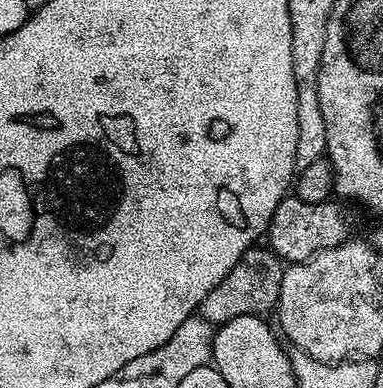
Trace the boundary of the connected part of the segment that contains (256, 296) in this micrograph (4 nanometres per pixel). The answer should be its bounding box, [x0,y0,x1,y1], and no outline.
[199,245,286,325]

